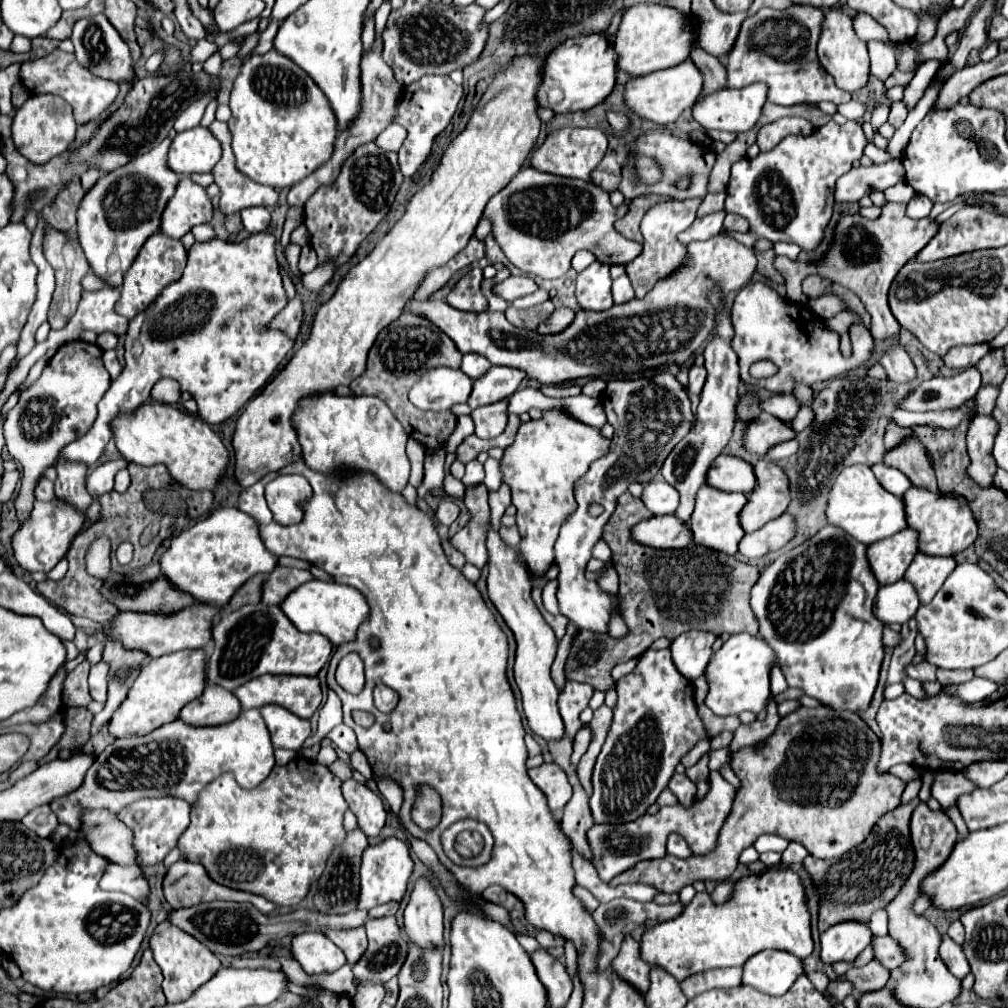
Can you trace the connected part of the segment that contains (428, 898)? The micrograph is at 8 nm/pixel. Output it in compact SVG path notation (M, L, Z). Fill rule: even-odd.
M419 877L413 883L405 907L405 929L419 947L443 947L443 903L429 877Z

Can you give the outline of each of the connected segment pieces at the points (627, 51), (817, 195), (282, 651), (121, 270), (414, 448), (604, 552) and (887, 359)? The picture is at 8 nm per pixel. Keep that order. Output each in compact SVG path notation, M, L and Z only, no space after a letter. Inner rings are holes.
M645 3L633 5L623 13L621 25L613 39L613 49L617 53L617 69L629 73L631 77L639 77L667 67L675 67L687 59L693 41L695 29L677 9Z
M829 121L827 125L815 129L811 135L787 135L777 147L767 153L759 153L755 159L741 159L731 167L731 181L727 185L725 211L739 213L749 221L749 231L745 233L745 245L755 247L755 243L763 237L769 241L791 241L801 245L801 249L815 249L823 237L823 229L833 213L833 187L835 181L851 169L855 159L861 159L863 149L867 145L867 137L861 131L861 125L855 121L847 121L839 125Z
M263 603L243 605L237 611L227 615L223 613L213 627L213 641L215 651L209 657L207 679L227 691L233 691L265 673L316 676L333 651L333 645L323 635L301 633L279 607L269 607Z
M165 139L149 153L133 159L125 167L119 167L103 175L97 185L81 199L77 209L77 233L81 249L93 269L93 273L115 289L123 285L123 275L135 261L141 245L149 235L159 231L159 219L173 197L179 175L167 167L167 149L171 141Z
M407 443L407 455L411 461L411 475L409 483L413 487L419 487L423 481L423 459L425 459L425 449L421 443Z
M599 539L599 543L595 543L595 547L593 547L593 557L595 557L595 559L601 559L603 563L609 563L609 561L611 561L611 551L609 551L607 543L603 543L603 539Z
M889 347L887 353L881 357L881 365L895 385L911 383L917 377L915 365L903 347Z

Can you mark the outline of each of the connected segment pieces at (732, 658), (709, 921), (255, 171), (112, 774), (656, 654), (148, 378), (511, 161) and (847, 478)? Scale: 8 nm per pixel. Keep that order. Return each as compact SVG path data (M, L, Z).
M747 633L731 635L729 641L721 645L719 651L711 657L705 679L709 683L709 693L705 697L705 705L715 715L739 715L741 711L759 713L767 705L769 689L769 665L775 661L775 653L761 639Z
M765 869L763 873L751 873L735 881L731 899L727 903L711 903L709 893L697 893L695 899L685 907L685 911L669 921L663 921L655 927L649 927L641 937L641 955L647 965L657 965L669 971L675 979L683 981L695 973L703 973L709 969L723 969L723 967L741 967L751 955L763 949L781 949L799 959L811 955L813 939L809 929L811 915L805 905L803 885L797 873L793 871L771 871Z
M271 49L265 55L251 55L243 65L235 79L231 91L231 149L235 155L235 167L241 175L247 175L255 183L271 185L275 189L293 187L295 183L303 181L315 169L319 169L327 159L333 155L333 145L337 139L337 123L331 105L323 91L313 83L313 79L297 67L289 57L281 55L279 51Z
M259 709L243 711L235 721L215 727L193 727L175 719L143 737L115 739L87 771L83 785L51 801L51 809L61 823L79 829L83 809L111 809L119 813L133 801L147 797L179 797L189 805L197 803L207 783L223 773L233 773L243 789L257 787L275 765L269 731Z
M647 649L637 659L637 667L617 681L615 689L619 701L613 711L613 725L593 769L593 795L589 799L589 805L595 823L627 823L641 817L645 809L653 805L659 793L667 787L681 757L699 739L705 739L705 729L693 701L693 683L677 671L669 651Z
M257 233L257 235L249 235L245 241L241 243L229 243L229 241L221 241L221 239L211 239L211 241L205 241L205 243L199 243L195 241L195 245L189 249L187 253L187 267L181 275L181 279L177 279L175 283L171 283L171 287L165 287L163 289L163 295L159 295L159 299L155 299L155 303L151 303L151 307L147 307L147 311L143 311L143 315L137 315L135 319L129 321L129 329L127 329L127 339L125 339L125 369L121 371L121 375L111 383L107 395L101 399L99 403L99 415L93 423L93 427L87 431L87 435L71 441L67 447L63 447L59 451L59 459L67 459L67 461L79 461L79 463L87 463L87 465L95 465L97 459L101 457L105 445L109 443L111 439L111 427L107 427L107 423L111 423L111 419L115 419L115 415L119 415L119 411L127 411L127 407L139 407L139 403L147 403L149 399L149 391L151 387L163 379L163 377L171 377L179 383L181 391L187 391L191 393L191 397L197 401L197 407L199 407L199 417L209 423L209 425L215 425L215 423L223 423L225 419L229 419L231 415L235 415L255 393L257 389L261 389L265 385L265 381L273 375L273 371L277 369L277 365L281 363L281 359L287 355L287 351L291 351L293 347L293 339L285 337L281 331L273 331L273 329L267 329L271 319L285 307L285 289L283 289L283 279L279 275L279 267L277 267L277 259L275 259L275 237L271 235L265 235L265 233Z
M519 57L511 65L503 69L503 73L491 83L491 87L481 97L479 105L475 107L467 127L463 133L459 133L447 147L447 151L441 157L439 167L435 169L431 181L413 195L413 199L407 205L405 215L391 227L391 231L375 245L375 249L355 267L349 269L349 273L339 283L335 295L317 311L313 329L305 345L289 359L289 363L245 405L243 413L237 419L235 435L233 435L233 447L235 447L235 479L241 487L249 487L263 479L267 473L277 471L285 467L287 463L293 463L301 457L299 447L299 433L293 425L293 415L299 407L299 403L307 397L317 397L327 391L337 389L339 385L349 385L353 379L357 379L365 371L367 363L367 351L371 349L377 333L385 329L391 321L395 321L407 301L411 299L415 287L425 279L427 271L447 263L451 257L455 257L473 237L475 227L483 215L485 205L489 199L499 193L521 169L525 157L533 149L533 143L539 135L541 121L535 115L535 109L539 107L535 101L535 93L539 87L539 73L541 63L545 57Z
M851 465L839 473L831 491L829 491L829 505L827 505L827 521L833 527L847 531L853 539L861 541L863 545L871 545L875 541L887 539L907 527L903 499L885 491L869 465Z

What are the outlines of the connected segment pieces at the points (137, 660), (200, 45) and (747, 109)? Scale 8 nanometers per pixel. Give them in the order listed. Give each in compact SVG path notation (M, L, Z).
M107 639L105 641L105 653L103 653L103 661L107 661L111 665L111 673L123 665L143 665L149 661L149 655L145 655L143 651L127 651L123 649L117 641Z
M200 40L196 43L195 47L191 52L191 62L201 62L207 60L210 55L218 51L219 47L213 42L207 40Z
M751 83L741 89L725 87L725 89L711 93L711 95L699 97L697 103L691 107L691 115L707 131L721 129L721 131L741 133L741 131L749 131L757 123L757 119L761 115L761 107L765 103L765 97L767 97L767 87L763 83Z

